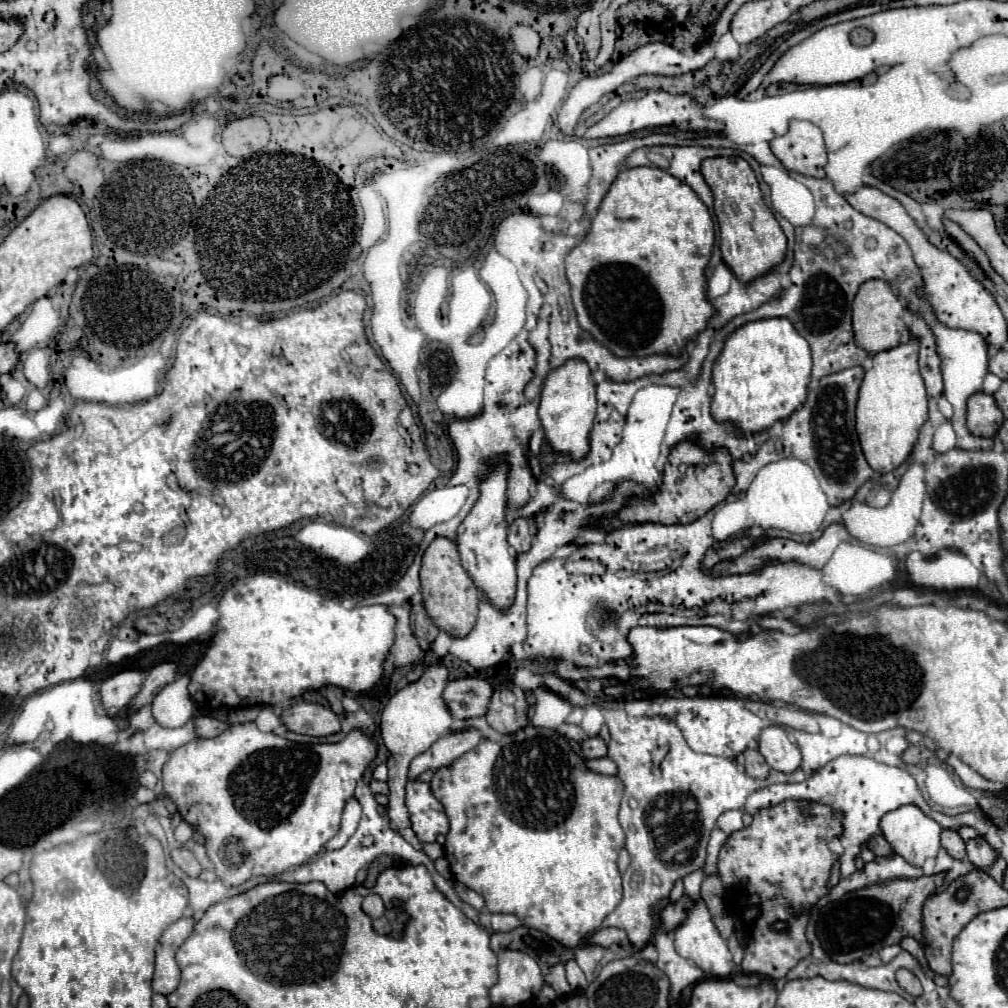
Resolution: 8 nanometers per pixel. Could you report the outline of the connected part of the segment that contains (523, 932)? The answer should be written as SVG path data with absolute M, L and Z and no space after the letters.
M519 926L511 932L495 932L491 936L491 950L497 954L501 948L521 950L535 958L543 970L543 976L553 978L553 982L547 984L557 992L557 996L567 996L571 992L565 980L563 962L573 958L573 950L567 950L559 946L559 942L555 942L553 938L539 934L539 930L531 930L525 926Z

